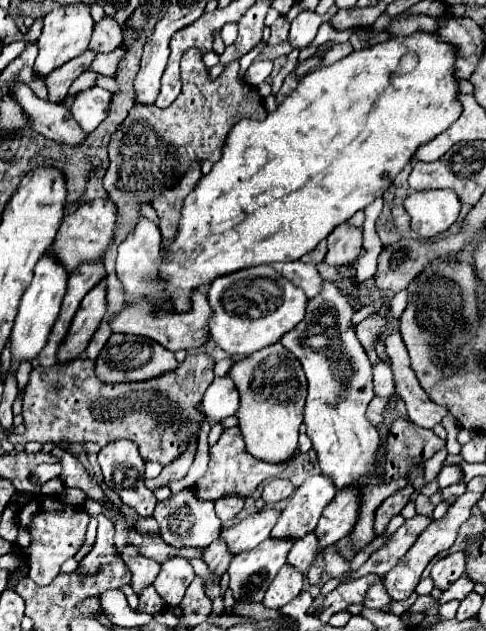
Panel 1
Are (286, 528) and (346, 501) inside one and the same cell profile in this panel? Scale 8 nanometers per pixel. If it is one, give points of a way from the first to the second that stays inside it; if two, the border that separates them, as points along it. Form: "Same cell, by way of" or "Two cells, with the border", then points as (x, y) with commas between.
Two cells, with the border (314, 531), (324, 508), (334, 499), (338, 490)

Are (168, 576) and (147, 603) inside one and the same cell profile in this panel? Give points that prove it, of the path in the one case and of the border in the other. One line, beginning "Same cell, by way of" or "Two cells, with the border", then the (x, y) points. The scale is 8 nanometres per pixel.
Two cells, with the border (153, 584), (154, 588), (156, 589), (156, 592), (160, 594), (161, 599), (164, 599), (164, 602), (167, 604), (168, 607)

